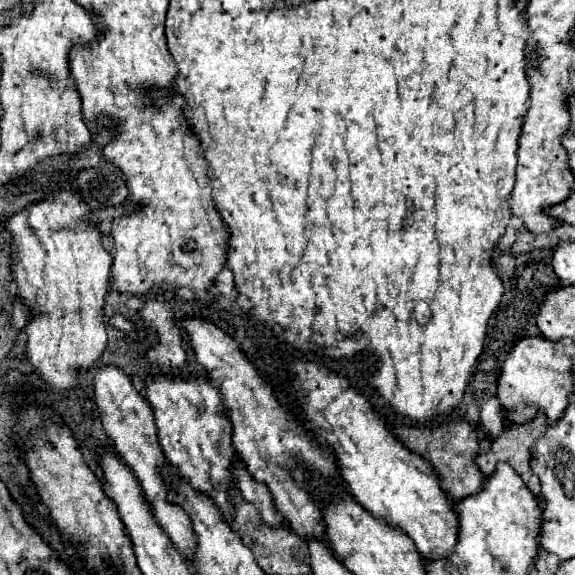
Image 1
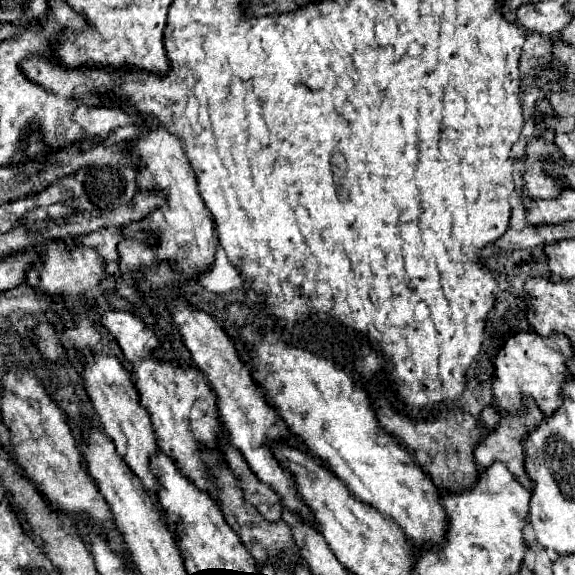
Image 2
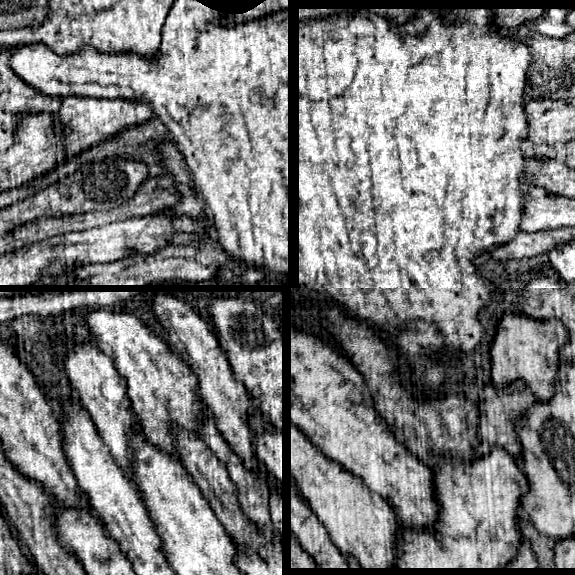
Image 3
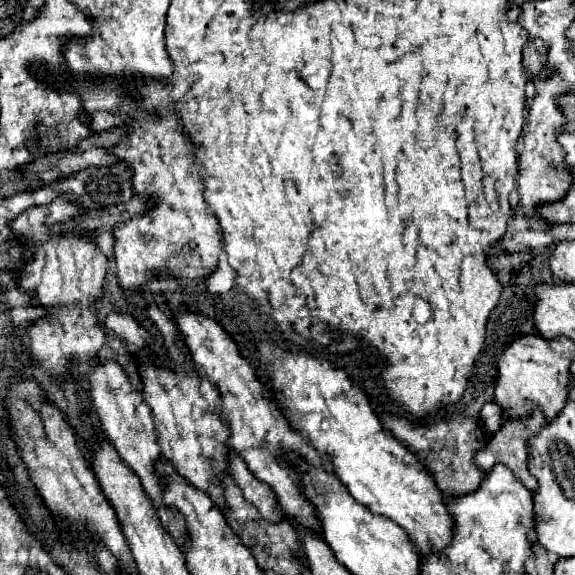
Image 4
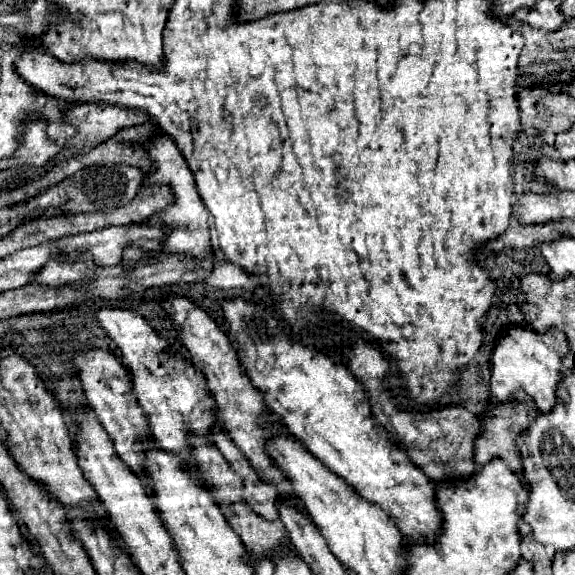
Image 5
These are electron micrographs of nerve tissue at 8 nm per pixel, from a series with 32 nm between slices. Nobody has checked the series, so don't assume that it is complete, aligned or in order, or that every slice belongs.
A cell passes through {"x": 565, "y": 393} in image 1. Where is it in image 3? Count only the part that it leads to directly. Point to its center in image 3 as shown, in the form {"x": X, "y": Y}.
{"x": 527, "y": 349}

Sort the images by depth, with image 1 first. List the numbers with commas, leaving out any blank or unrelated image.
1, 4, 2, 5, 3

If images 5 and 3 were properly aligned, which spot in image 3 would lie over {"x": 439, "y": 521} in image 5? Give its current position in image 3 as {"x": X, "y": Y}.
{"x": 442, "y": 513}

